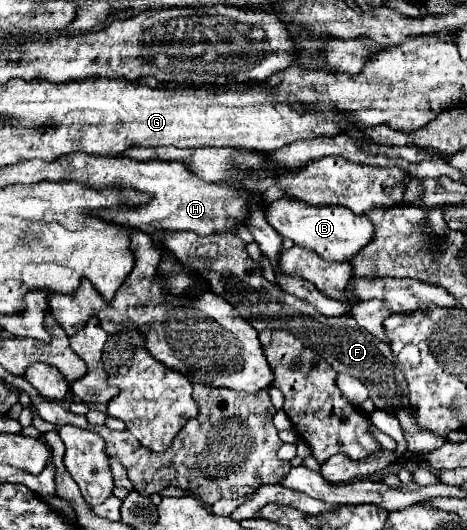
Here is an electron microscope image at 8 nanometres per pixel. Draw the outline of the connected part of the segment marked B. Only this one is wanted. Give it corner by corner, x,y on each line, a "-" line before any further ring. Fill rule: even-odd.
281,198
265,206
265,218
283,238
293,240
295,246
309,248
317,252
321,258
335,262
349,260
355,252
359,252
365,244
369,244
373,236
373,226
367,218
357,216
351,210
339,206
317,208
317,206
307,206
299,200

